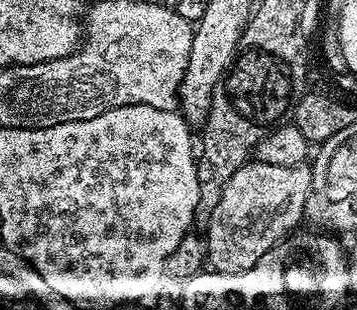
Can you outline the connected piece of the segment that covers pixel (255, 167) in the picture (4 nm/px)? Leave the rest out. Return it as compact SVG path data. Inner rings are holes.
M255 160L243 164L237 170L237 174L233 174L233 178L225 182L221 202L217 202L217 207L213 209L213 218L209 218L209 226L205 230L207 264L217 272L240 272L249 270L249 266L257 266L257 262L261 262L261 257L278 240L300 227L299 220L304 219L305 198L309 198L310 189L310 163L297 166L273 166L269 162Z

